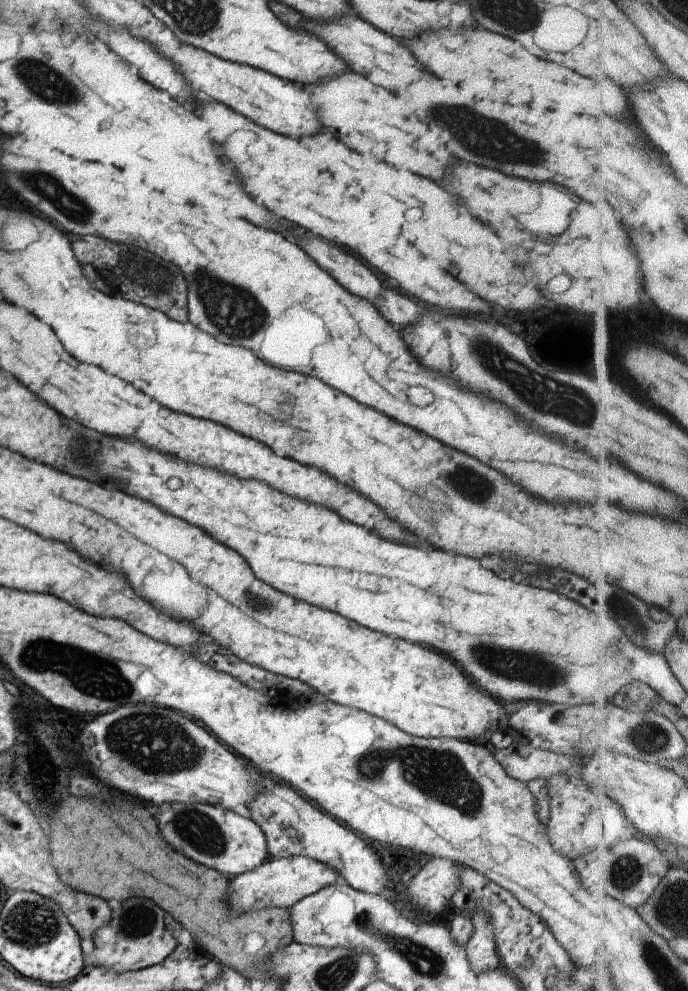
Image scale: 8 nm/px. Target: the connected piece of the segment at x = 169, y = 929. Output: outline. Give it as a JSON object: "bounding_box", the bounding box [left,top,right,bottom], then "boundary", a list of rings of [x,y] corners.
{"bounding_box":[91,897,183,974],"boundary":[[[128,897],[116,910],[112,910],[110,922],[94,932],[94,962],[91,966],[100,966],[118,974],[155,966],[174,952],[179,945],[178,938],[182,930],[183,926],[152,900]]]}

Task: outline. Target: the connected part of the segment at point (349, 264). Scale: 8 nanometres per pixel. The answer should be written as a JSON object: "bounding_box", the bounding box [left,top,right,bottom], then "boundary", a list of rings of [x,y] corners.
{"bounding_box":[298,232,383,300],"boundary":[[[308,232],[300,234],[298,244],[302,244],[302,250],[306,250],[306,254],[316,260],[322,270],[330,272],[330,276],[334,276],[334,280],[338,280],[338,284],[342,284],[352,294],[374,300],[381,293],[383,288],[380,280],[366,264],[360,264],[352,254],[336,246],[328,246],[324,240],[310,236]]]}

